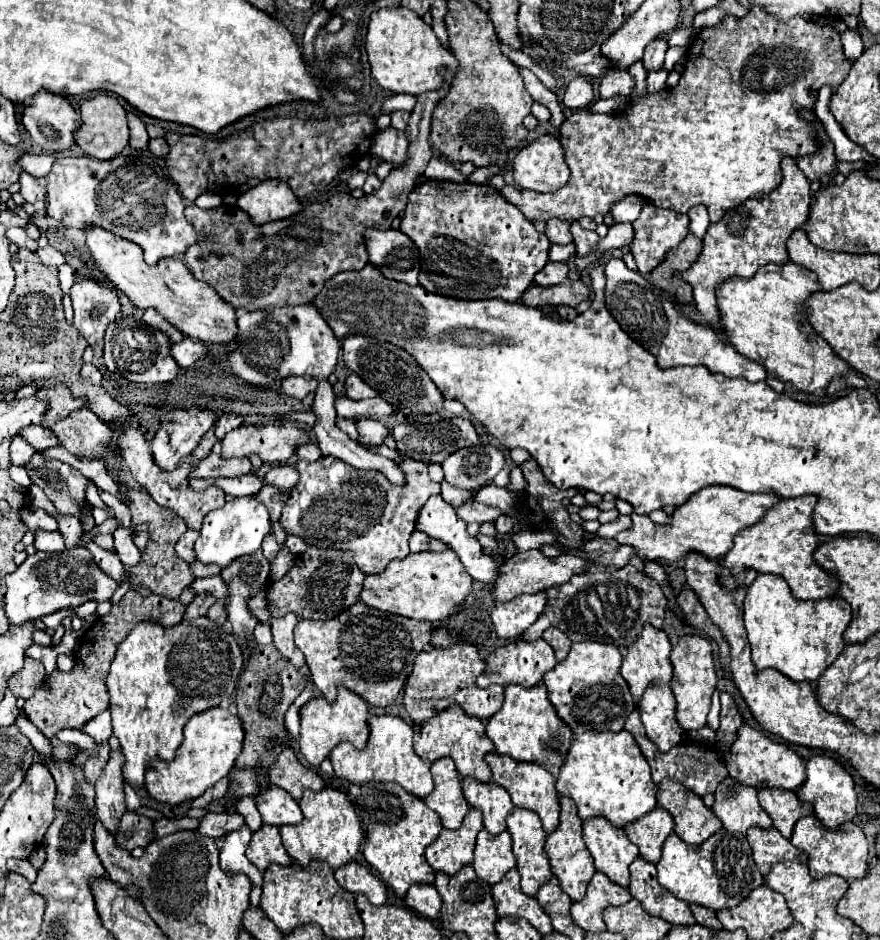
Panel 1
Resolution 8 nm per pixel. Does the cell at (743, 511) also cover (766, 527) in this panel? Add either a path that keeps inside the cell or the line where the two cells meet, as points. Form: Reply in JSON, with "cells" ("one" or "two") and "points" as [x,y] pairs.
{"cells":"two","points":[[733,538],[739,532],[745,530],[745,528],[756,524],[764,516],[764,513],[778,502]]}

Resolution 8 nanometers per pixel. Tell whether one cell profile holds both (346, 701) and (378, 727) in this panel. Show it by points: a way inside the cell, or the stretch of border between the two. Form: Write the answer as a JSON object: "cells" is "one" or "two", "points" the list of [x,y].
{"cells":"two","points":[[329,757],[333,748],[341,742],[350,742],[359,750],[365,748],[369,737],[368,719],[370,715]]}

